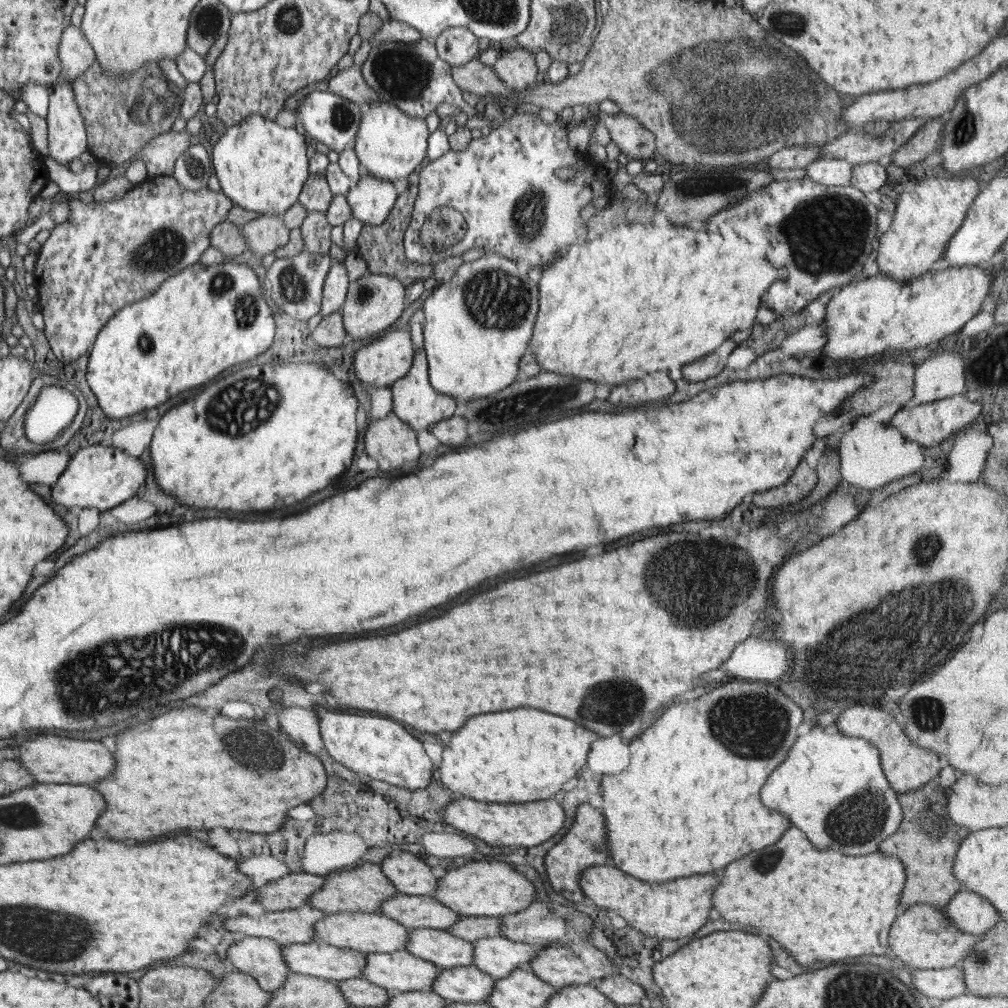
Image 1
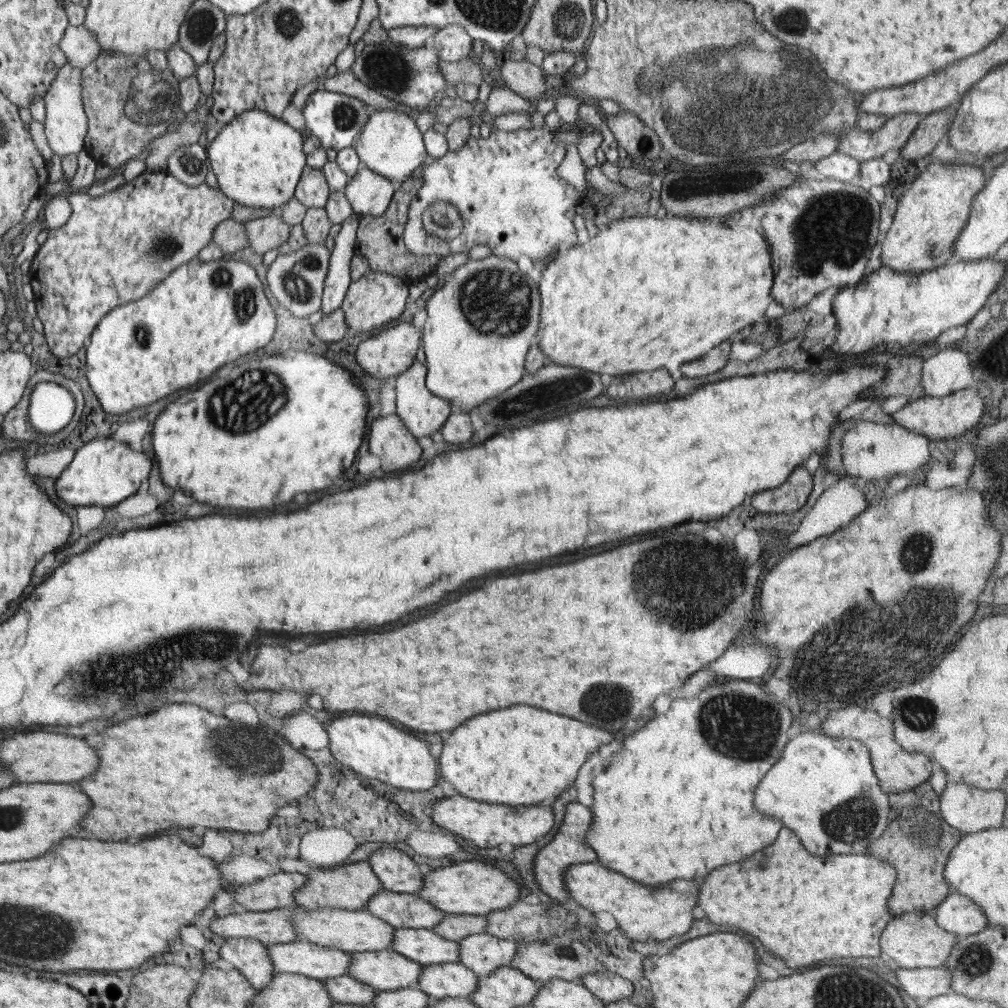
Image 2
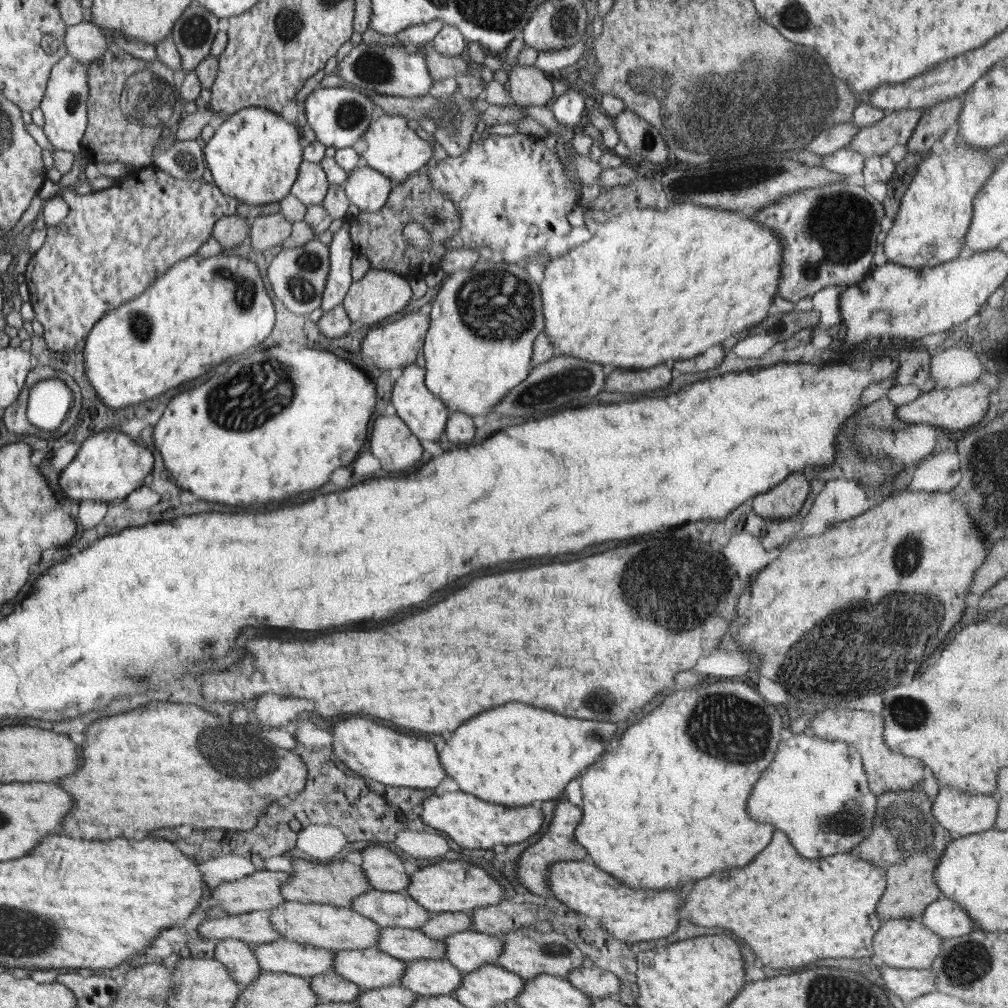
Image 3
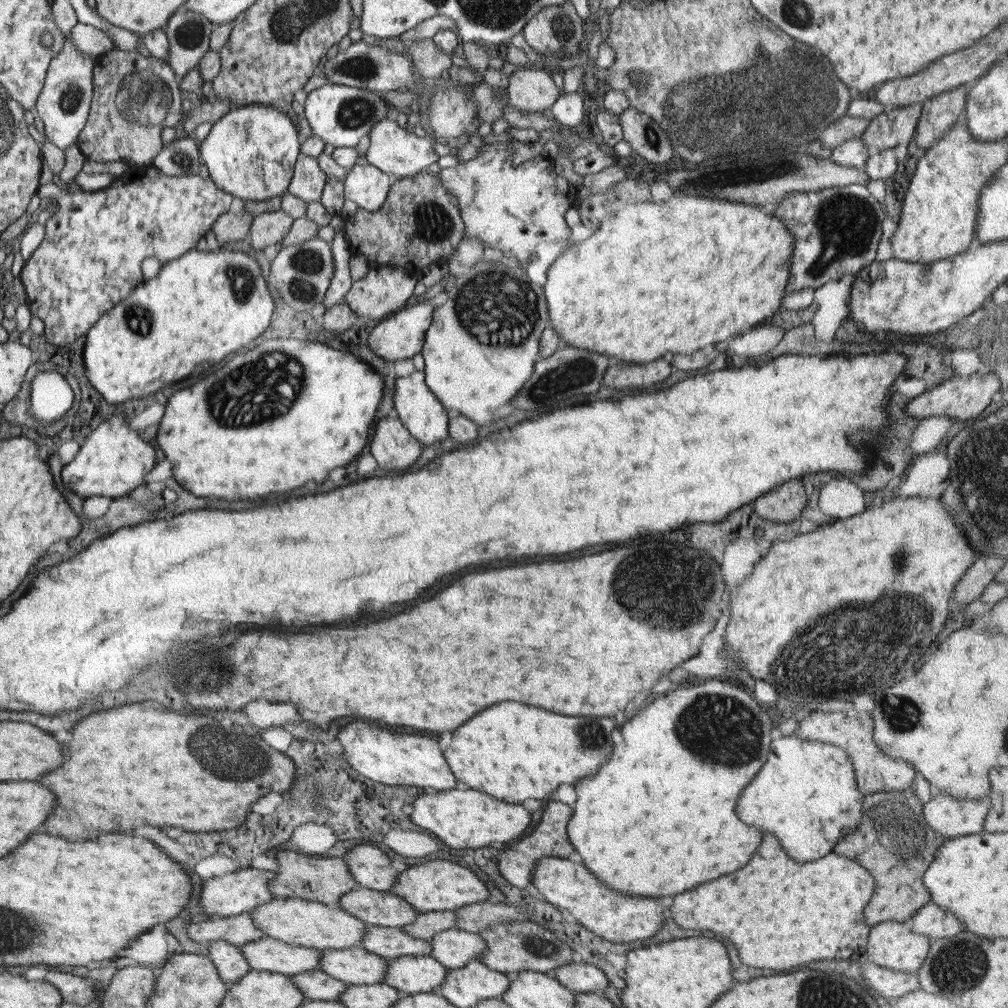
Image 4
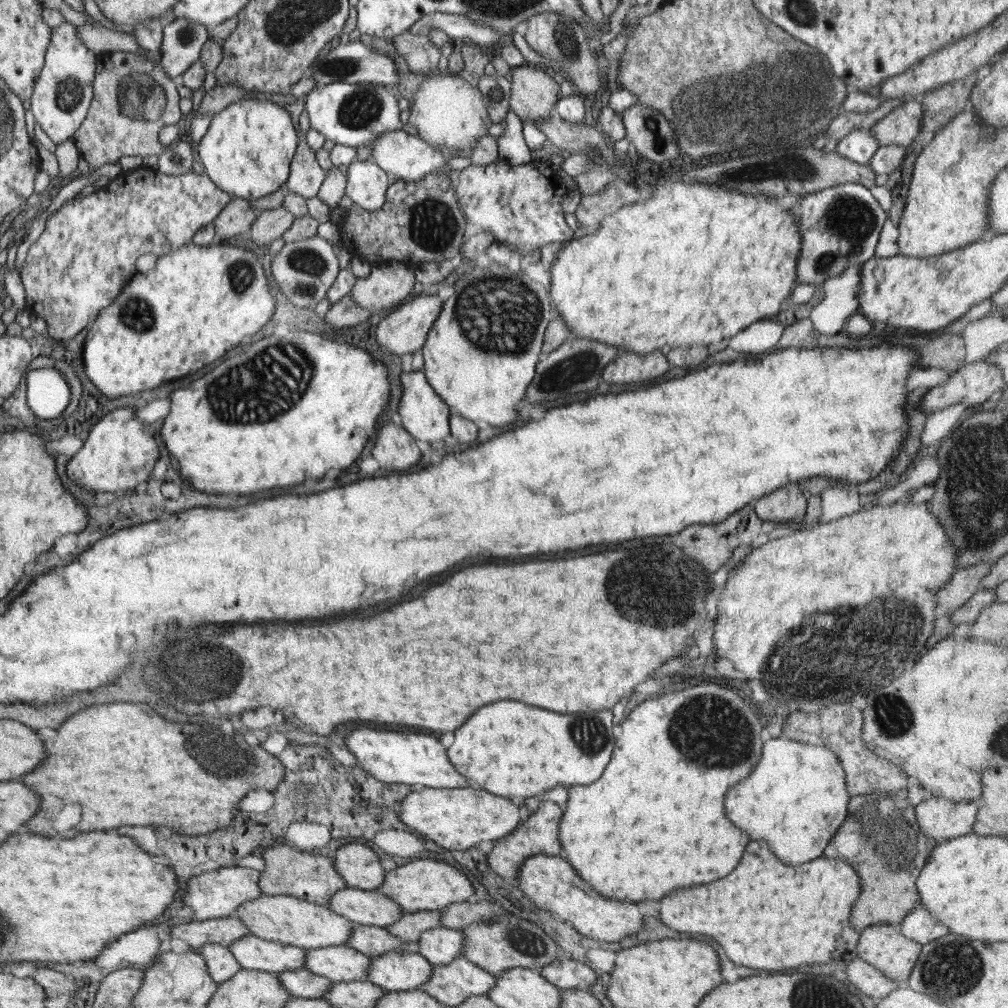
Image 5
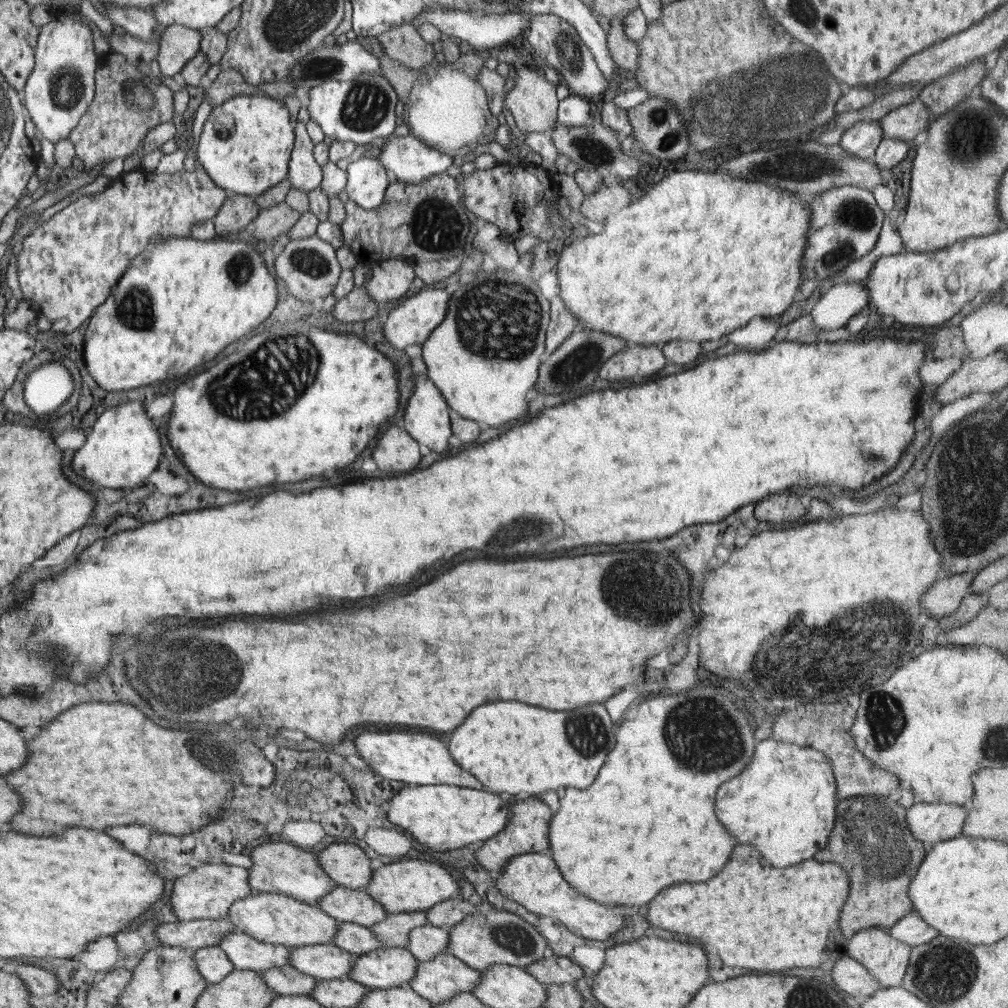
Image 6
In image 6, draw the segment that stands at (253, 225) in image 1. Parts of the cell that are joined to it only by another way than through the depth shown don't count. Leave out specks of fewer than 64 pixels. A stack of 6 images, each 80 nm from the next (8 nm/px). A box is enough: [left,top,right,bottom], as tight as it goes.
[253,202,301,243]

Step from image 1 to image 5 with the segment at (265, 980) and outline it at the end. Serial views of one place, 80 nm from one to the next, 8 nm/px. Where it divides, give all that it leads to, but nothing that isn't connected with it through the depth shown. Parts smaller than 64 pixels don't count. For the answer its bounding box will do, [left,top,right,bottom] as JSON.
[198,944,241,984]

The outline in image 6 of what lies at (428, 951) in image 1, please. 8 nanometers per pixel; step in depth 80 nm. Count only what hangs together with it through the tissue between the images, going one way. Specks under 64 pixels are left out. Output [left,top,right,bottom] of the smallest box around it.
[332,921,383,956]

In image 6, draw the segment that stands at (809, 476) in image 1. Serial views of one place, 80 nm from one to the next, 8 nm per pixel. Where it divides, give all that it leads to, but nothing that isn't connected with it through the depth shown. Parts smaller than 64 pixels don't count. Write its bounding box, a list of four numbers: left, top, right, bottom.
[753,492,807,522]

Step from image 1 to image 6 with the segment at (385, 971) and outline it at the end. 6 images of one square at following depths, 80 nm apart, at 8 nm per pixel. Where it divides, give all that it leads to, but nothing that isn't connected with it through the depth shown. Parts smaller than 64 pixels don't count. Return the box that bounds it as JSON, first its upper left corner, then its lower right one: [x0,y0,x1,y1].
[290,943,357,980]

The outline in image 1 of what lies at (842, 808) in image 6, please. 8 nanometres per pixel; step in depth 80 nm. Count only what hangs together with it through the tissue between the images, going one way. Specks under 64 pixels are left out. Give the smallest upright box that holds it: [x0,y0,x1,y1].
[878,773,970,910]

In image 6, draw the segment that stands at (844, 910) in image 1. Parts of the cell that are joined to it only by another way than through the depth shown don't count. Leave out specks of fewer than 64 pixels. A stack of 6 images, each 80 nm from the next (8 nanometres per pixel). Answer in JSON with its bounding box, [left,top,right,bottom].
[647,844,850,971]

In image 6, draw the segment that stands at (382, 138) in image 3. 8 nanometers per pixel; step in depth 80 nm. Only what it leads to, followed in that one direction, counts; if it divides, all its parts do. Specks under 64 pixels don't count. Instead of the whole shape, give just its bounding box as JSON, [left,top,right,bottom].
[377,134,453,185]

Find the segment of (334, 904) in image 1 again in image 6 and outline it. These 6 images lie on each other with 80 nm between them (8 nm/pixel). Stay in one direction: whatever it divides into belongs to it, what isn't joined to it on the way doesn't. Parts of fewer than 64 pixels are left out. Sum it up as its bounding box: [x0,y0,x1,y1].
[247,841,338,906]

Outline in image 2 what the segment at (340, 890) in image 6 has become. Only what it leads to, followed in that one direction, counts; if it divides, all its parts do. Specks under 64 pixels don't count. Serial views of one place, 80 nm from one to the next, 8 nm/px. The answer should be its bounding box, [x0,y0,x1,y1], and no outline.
[365,890,447,929]

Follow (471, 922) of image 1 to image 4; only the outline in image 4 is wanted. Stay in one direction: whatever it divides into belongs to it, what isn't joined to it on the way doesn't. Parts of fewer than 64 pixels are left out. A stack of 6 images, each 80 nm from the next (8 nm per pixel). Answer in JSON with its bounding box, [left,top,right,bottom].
[403,911,457,941]

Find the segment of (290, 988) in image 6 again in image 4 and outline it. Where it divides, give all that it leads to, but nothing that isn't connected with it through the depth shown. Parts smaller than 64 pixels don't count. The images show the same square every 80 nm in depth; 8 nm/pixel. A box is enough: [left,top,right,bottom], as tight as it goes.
[292,971,348,1001]

